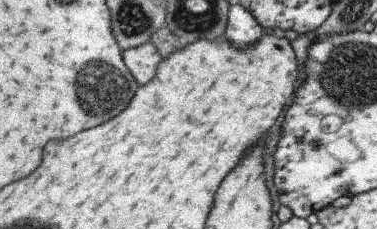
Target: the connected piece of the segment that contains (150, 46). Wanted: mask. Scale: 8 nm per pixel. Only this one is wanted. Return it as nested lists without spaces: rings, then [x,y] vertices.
[[[151,40],[122,51],[122,59],[139,84],[147,84],[155,76],[163,57]]]

